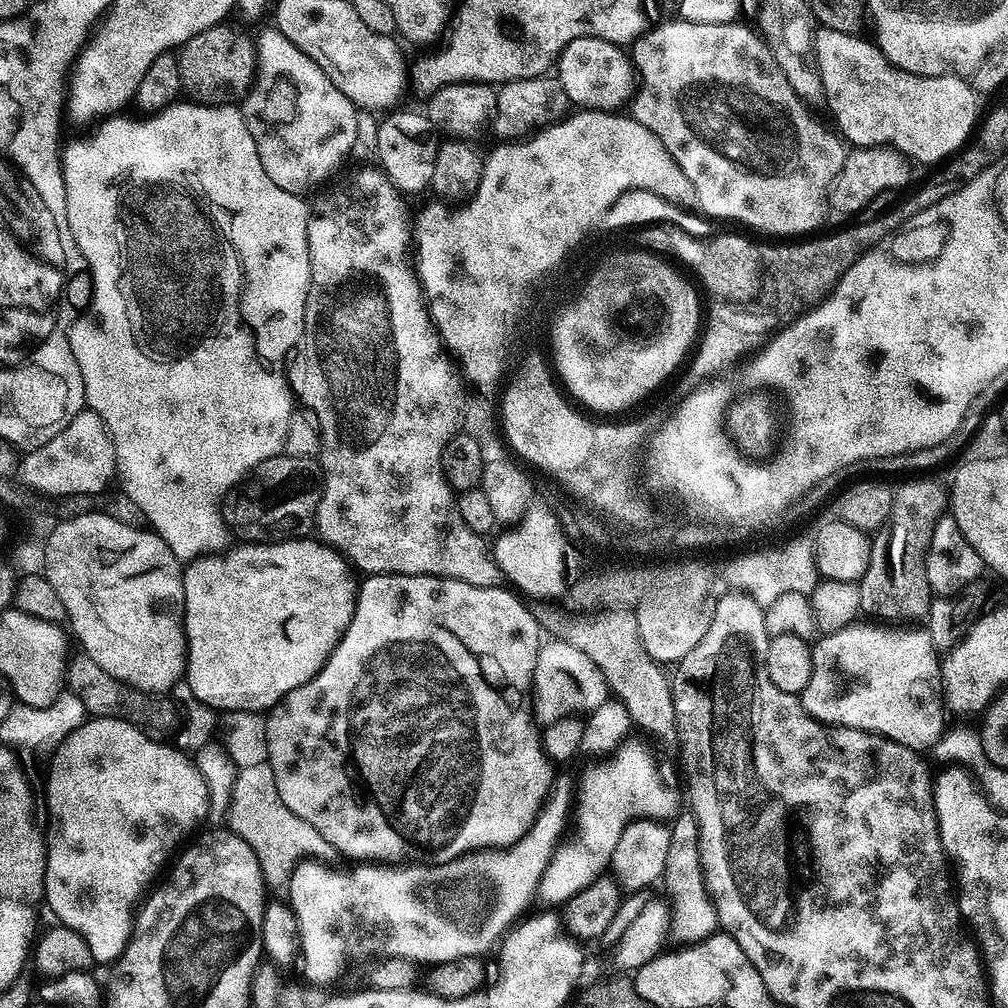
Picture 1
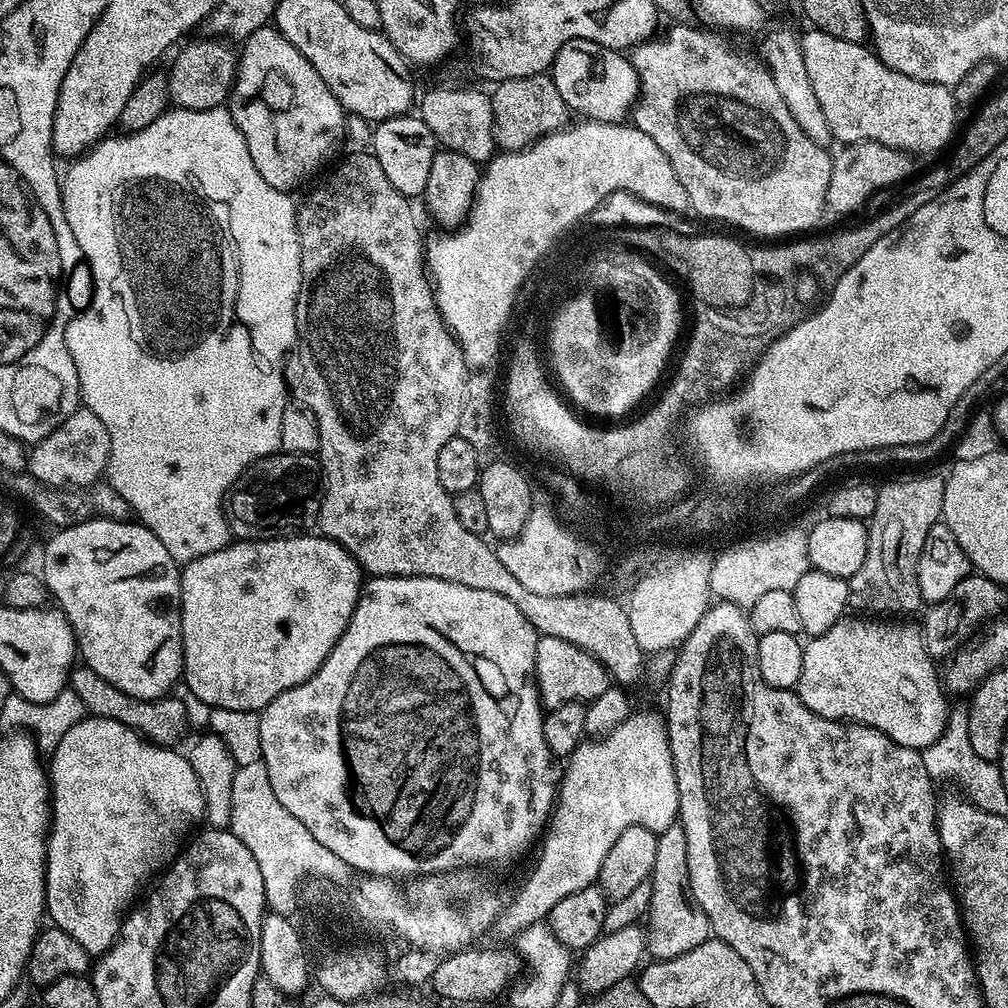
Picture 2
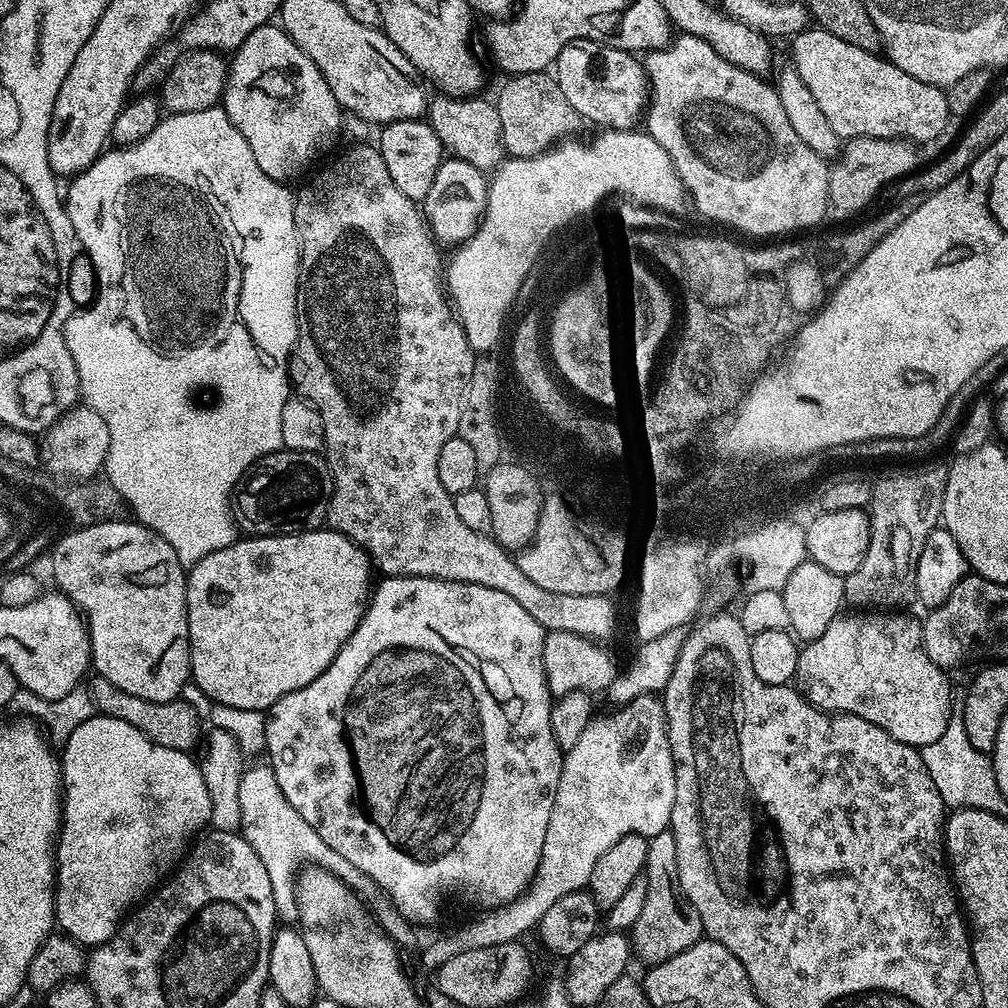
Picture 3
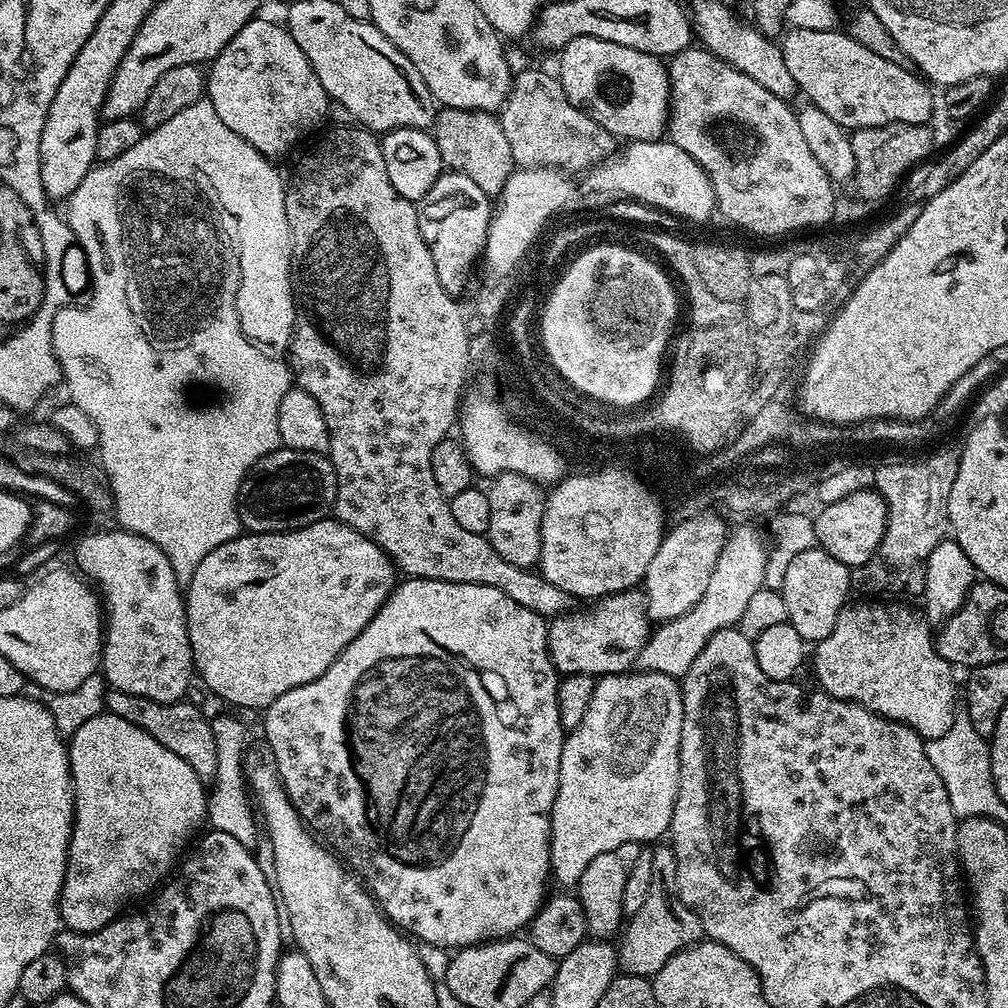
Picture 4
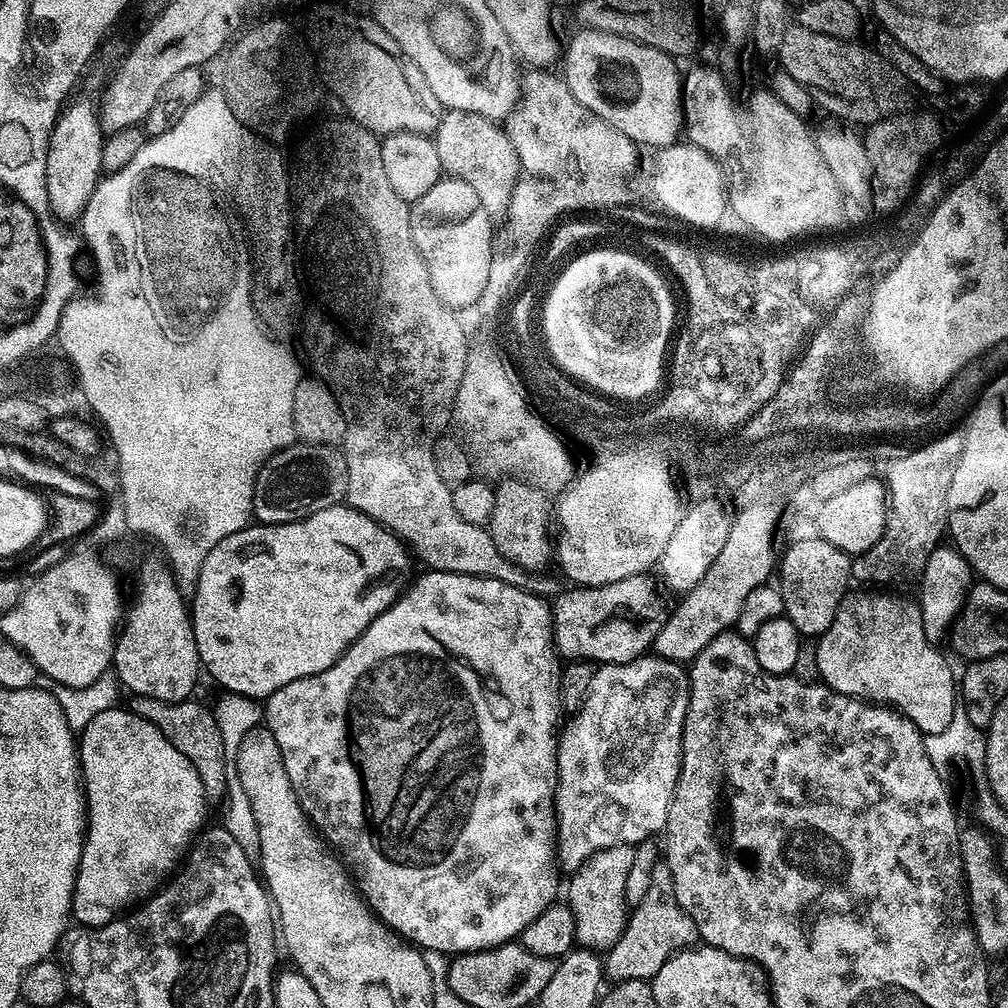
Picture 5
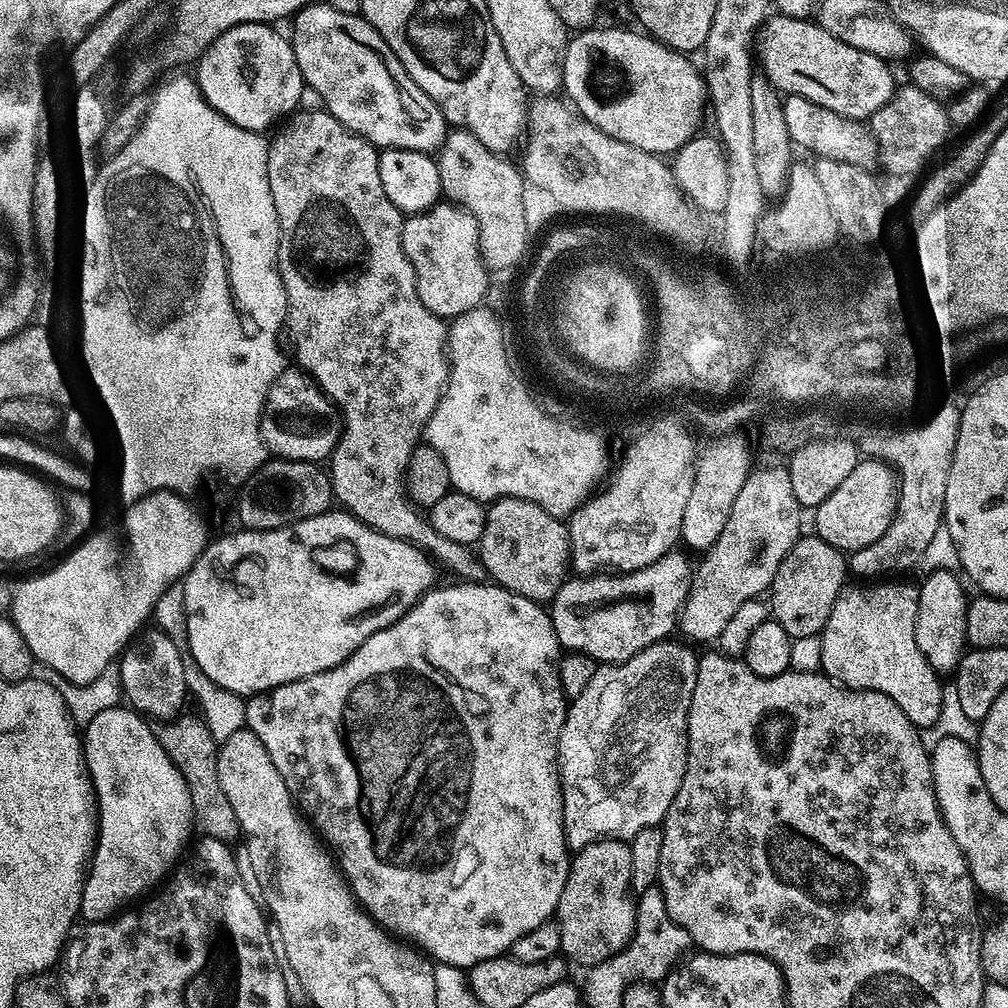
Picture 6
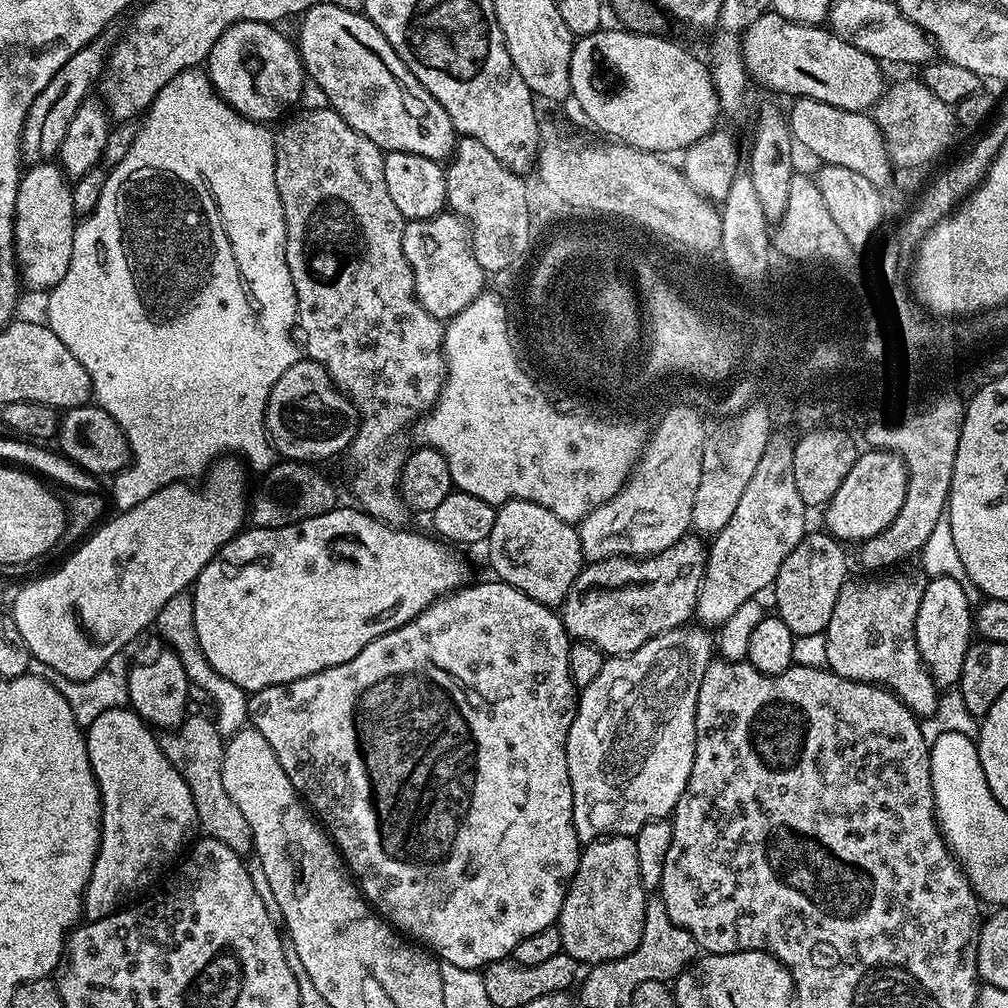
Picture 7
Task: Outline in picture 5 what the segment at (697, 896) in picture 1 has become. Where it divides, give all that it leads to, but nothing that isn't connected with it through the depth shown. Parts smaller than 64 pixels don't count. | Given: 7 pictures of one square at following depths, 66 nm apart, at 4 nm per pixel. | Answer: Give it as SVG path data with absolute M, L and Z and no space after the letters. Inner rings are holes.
M657 878L650 882L646 898L642 898L642 902L631 909L623 938L612 948L607 949L602 960L604 975L612 982L651 981L671 956L693 947L697 940L694 922L678 906L672 881L667 878Z

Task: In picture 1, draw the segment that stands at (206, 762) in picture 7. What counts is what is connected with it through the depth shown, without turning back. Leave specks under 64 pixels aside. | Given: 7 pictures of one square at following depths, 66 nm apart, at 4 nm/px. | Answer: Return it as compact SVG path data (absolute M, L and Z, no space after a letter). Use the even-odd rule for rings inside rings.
M76 654L73 660L71 657L67 661L66 688L82 702L85 713L92 718L105 716L106 718L128 720L132 724L155 730L157 733L166 731L176 720L176 708L172 705L171 695L139 692L136 688L126 686L122 682L110 678L110 674L106 674L106 670L102 670L102 666L98 666L98 662L94 662L83 654Z

